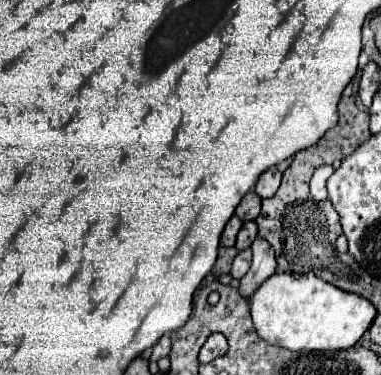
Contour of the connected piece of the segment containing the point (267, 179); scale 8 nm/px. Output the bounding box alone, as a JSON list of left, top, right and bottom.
[254,167,282,197]

